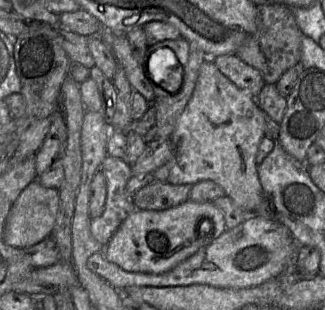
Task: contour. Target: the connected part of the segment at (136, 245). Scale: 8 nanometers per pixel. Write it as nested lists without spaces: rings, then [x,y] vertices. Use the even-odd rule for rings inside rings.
[[[185,202],[165,210],[136,209],[103,248],[105,258],[128,272],[164,273],[219,238],[226,230],[222,212],[212,203]]]

